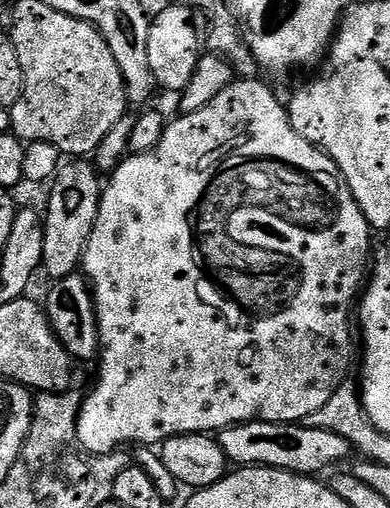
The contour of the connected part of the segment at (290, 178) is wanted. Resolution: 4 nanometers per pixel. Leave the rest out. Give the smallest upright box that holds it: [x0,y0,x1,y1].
[78,78,372,455]

